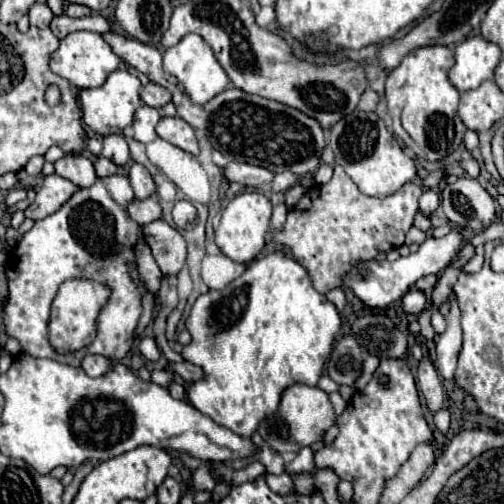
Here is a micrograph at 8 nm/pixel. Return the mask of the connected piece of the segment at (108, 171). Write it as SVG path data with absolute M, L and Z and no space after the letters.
M99 156L99 158L95 160L95 172L97 172L97 176L111 176L111 174L117 172L117 166L115 166L109 158Z

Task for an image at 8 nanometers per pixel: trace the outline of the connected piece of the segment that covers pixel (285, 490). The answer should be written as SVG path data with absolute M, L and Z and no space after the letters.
M265 474L265 480L267 480L267 484L269 484L269 488L273 490L273 492L277 492L277 494L289 494L289 492L293 492L293 482L291 482L291 478L289 478L289 474L279 474L279 476L275 476L275 474Z

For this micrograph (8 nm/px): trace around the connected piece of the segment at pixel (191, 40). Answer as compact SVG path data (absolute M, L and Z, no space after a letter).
M187 34L187 36L181 38L181 42L167 48L163 52L163 70L167 74L175 76L185 86L191 100L197 102L197 104L209 102L209 98L217 96L229 82L229 76L223 70L223 66L217 62L211 46L199 34Z

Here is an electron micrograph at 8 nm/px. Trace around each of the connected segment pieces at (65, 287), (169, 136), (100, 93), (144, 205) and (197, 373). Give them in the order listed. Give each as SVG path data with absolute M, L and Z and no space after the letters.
M69 278L65 280L51 304L51 318L49 318L49 344L55 348L57 354L69 354L81 348L87 348L97 336L97 316L101 314L103 306L109 302L111 288L97 280L87 278Z
M163 116L157 124L157 136L171 142L173 146L177 146L185 152L191 152L193 156L199 154L199 146L197 146L197 138L195 138L193 128L179 116L175 116L175 118Z
M115 70L115 72L111 72L107 76L107 80L105 80L103 86L81 90L79 102L81 102L83 122L93 132L97 132L99 136L121 132L123 128L127 128L133 122L133 114L141 106L139 90L141 90L141 82L139 82L139 78L135 74L131 74L127 70Z
M149 196L149 198L145 198L145 200L133 200L131 204L129 204L129 208L127 208L127 212L129 212L129 216L137 222L137 224L149 224L149 222L153 222L153 220L157 220L157 218L161 218L161 206L159 206L159 202L157 202L157 198L155 196Z
M169 362L167 364L173 372L177 372L185 382L197 382L197 380L201 380L205 374L203 374L203 370L199 368L199 366L195 366L195 364L191 364L191 362L179 362L179 364L173 364L173 362Z

